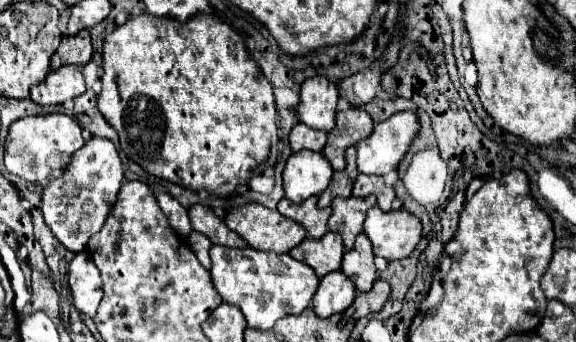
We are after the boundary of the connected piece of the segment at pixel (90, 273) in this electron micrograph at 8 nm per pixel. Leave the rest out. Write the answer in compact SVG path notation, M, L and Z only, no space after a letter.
M89 252L75 254L69 264L69 288L73 294L73 304L81 314L93 316L103 298L101 274L89 258Z

